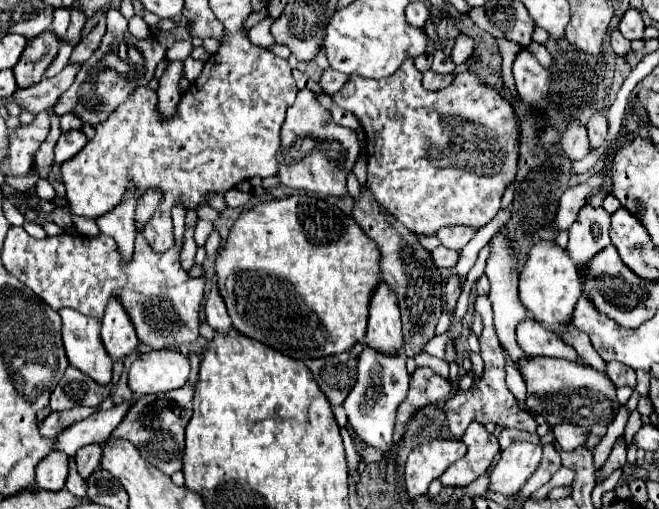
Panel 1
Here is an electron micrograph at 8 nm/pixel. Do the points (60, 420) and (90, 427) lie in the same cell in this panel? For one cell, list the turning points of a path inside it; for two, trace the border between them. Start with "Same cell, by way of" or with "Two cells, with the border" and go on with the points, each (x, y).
Two cells, with the border (57, 439), (57, 436), (69, 428), (69, 426), (76, 424), (78, 421), (85, 420), (93, 412), (98, 412), (99, 410)

